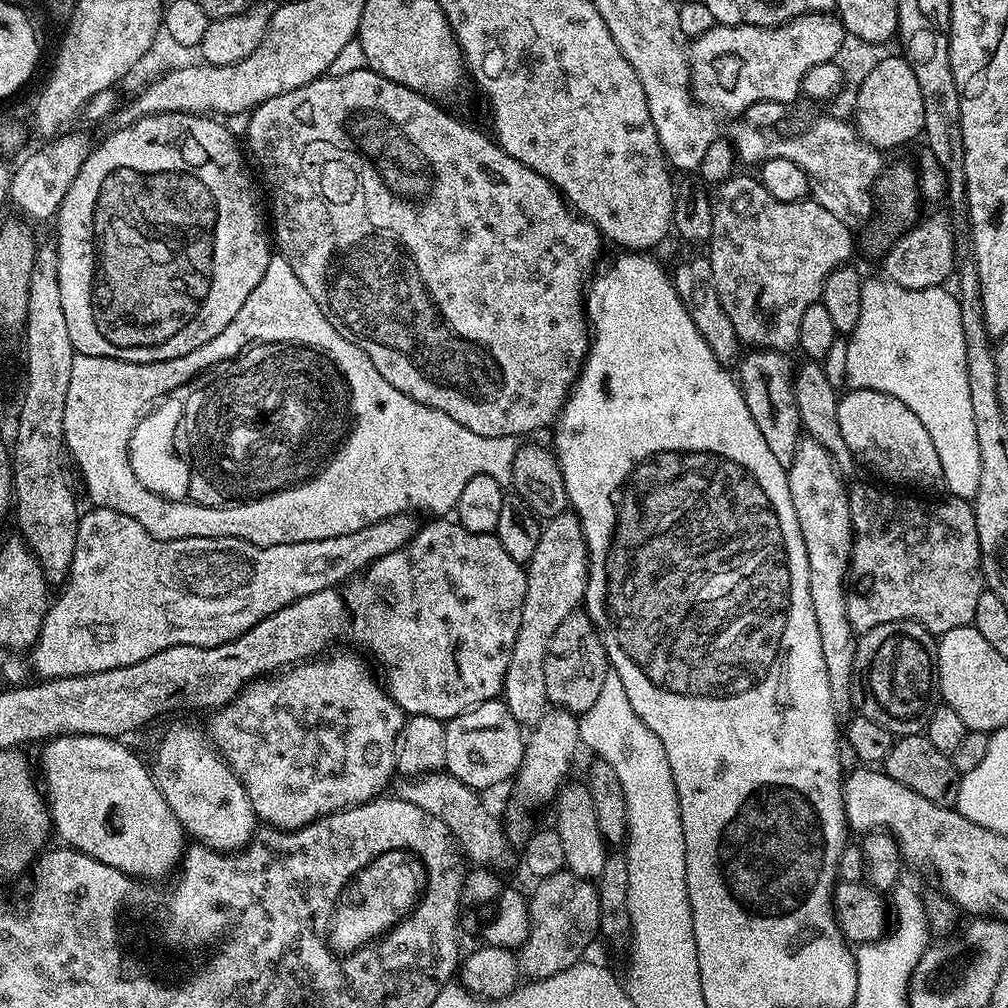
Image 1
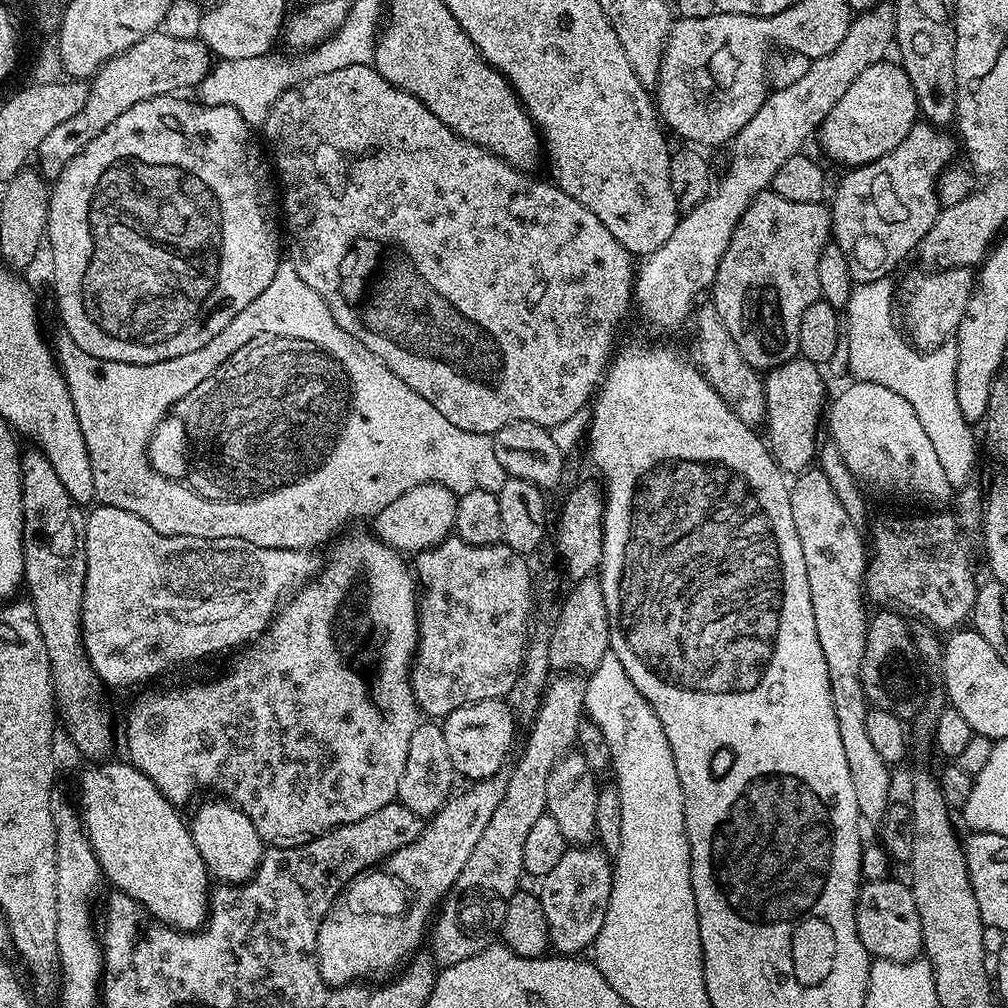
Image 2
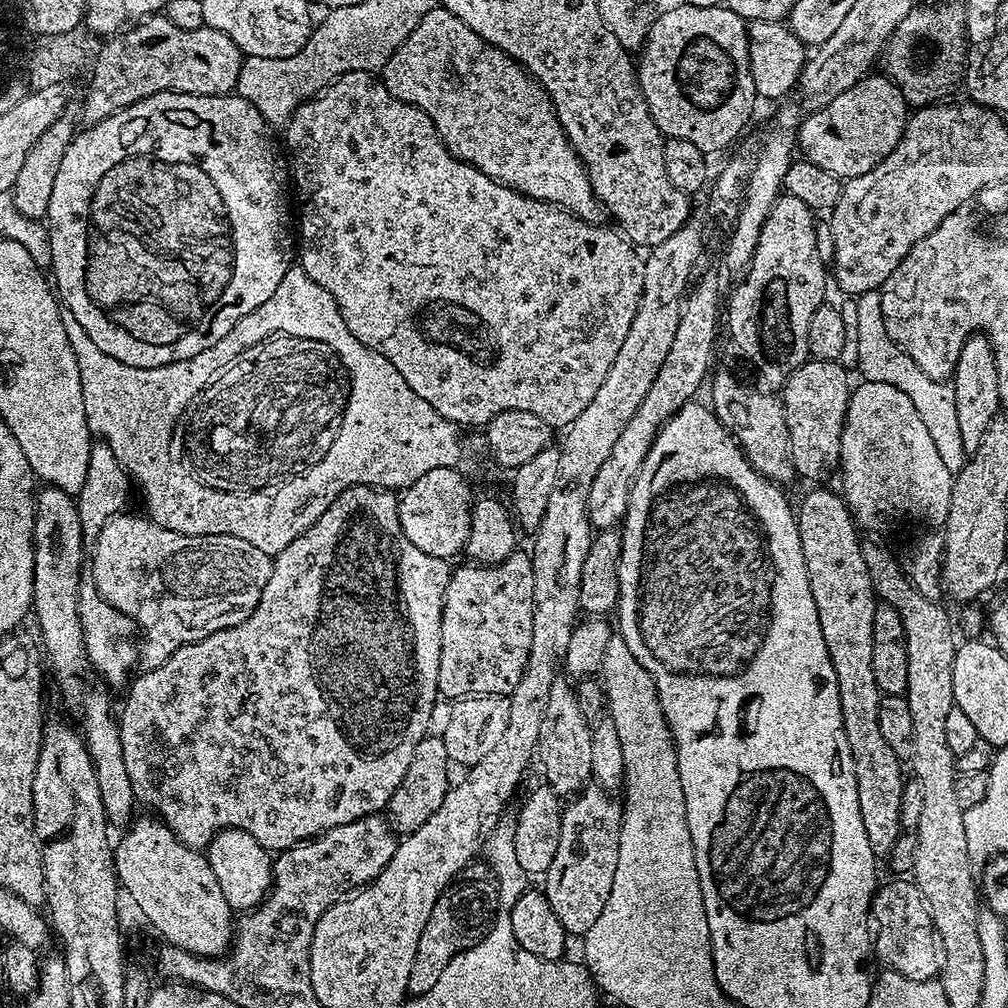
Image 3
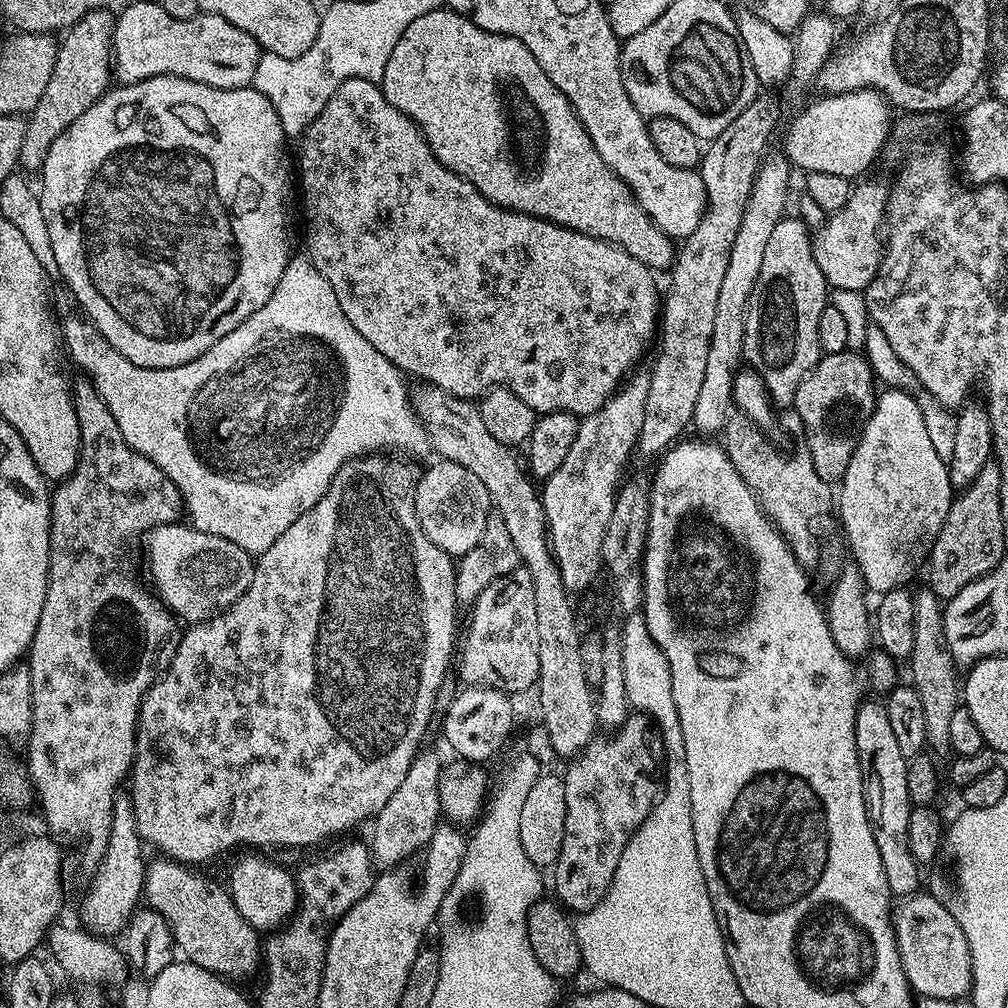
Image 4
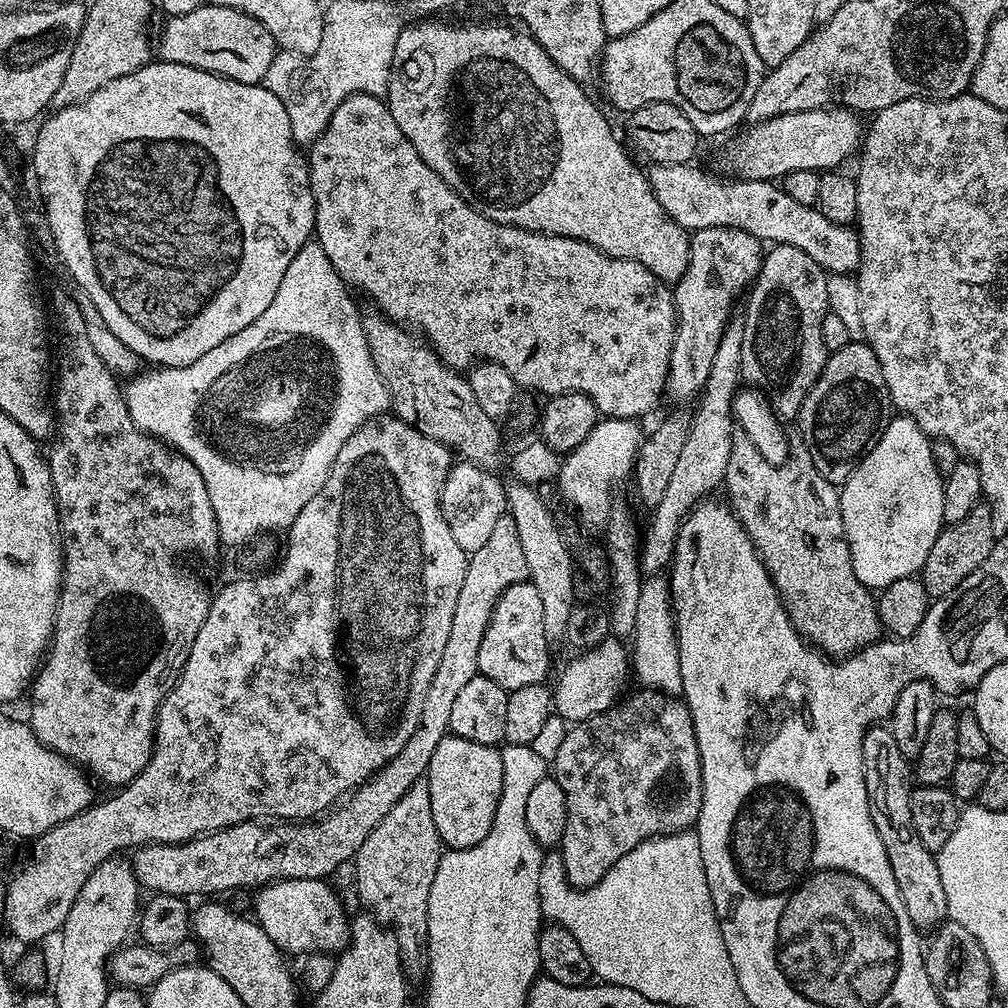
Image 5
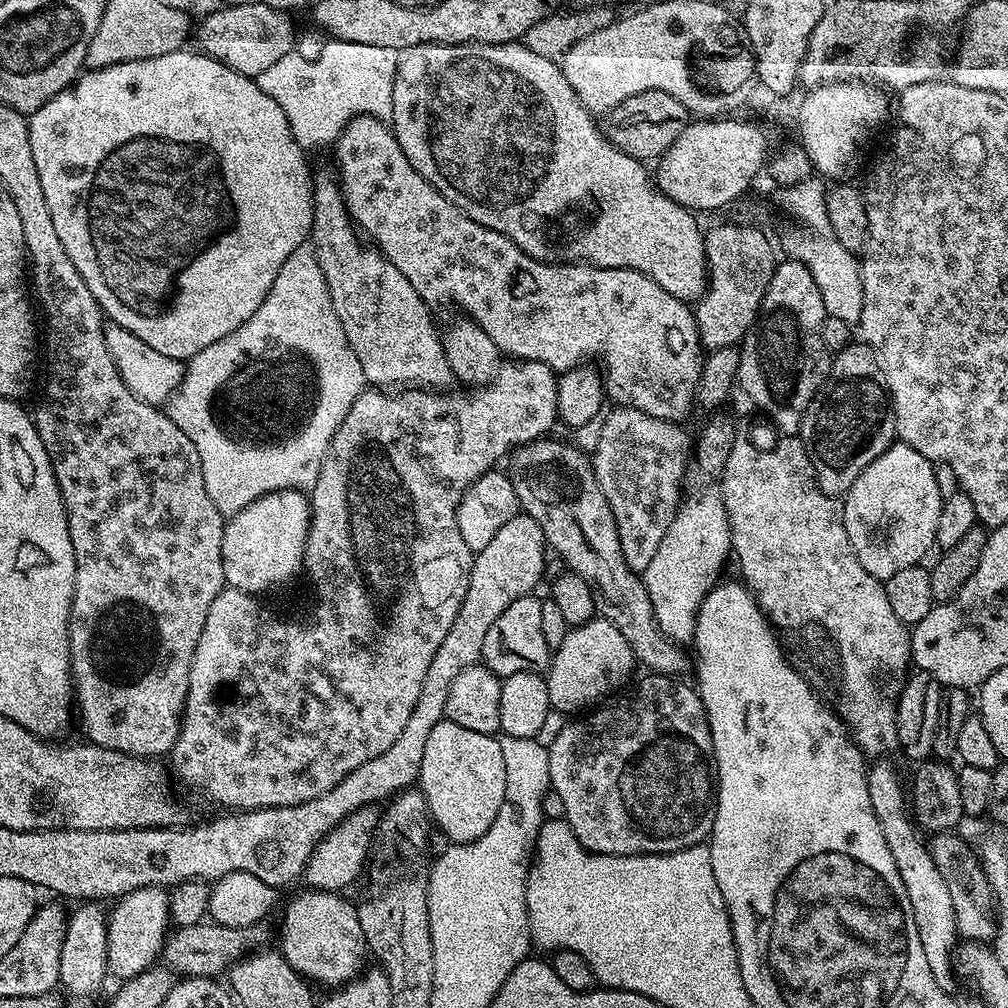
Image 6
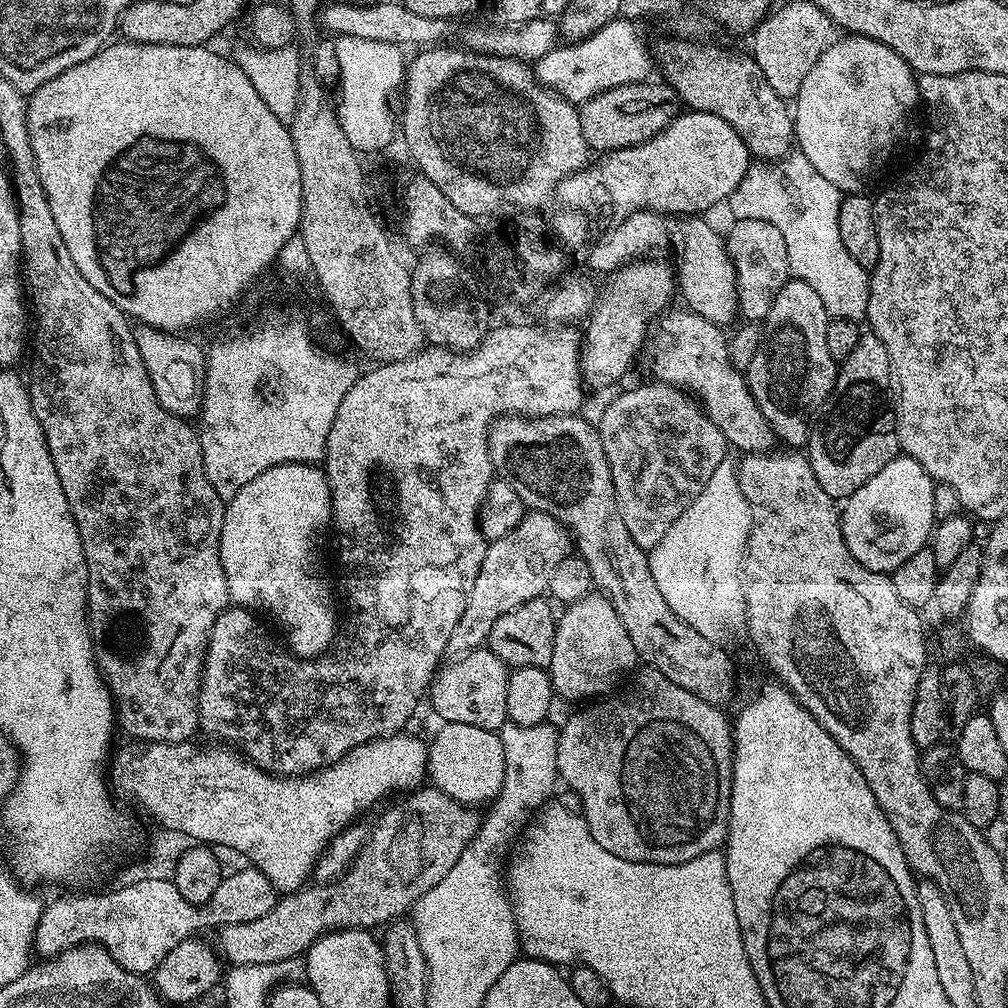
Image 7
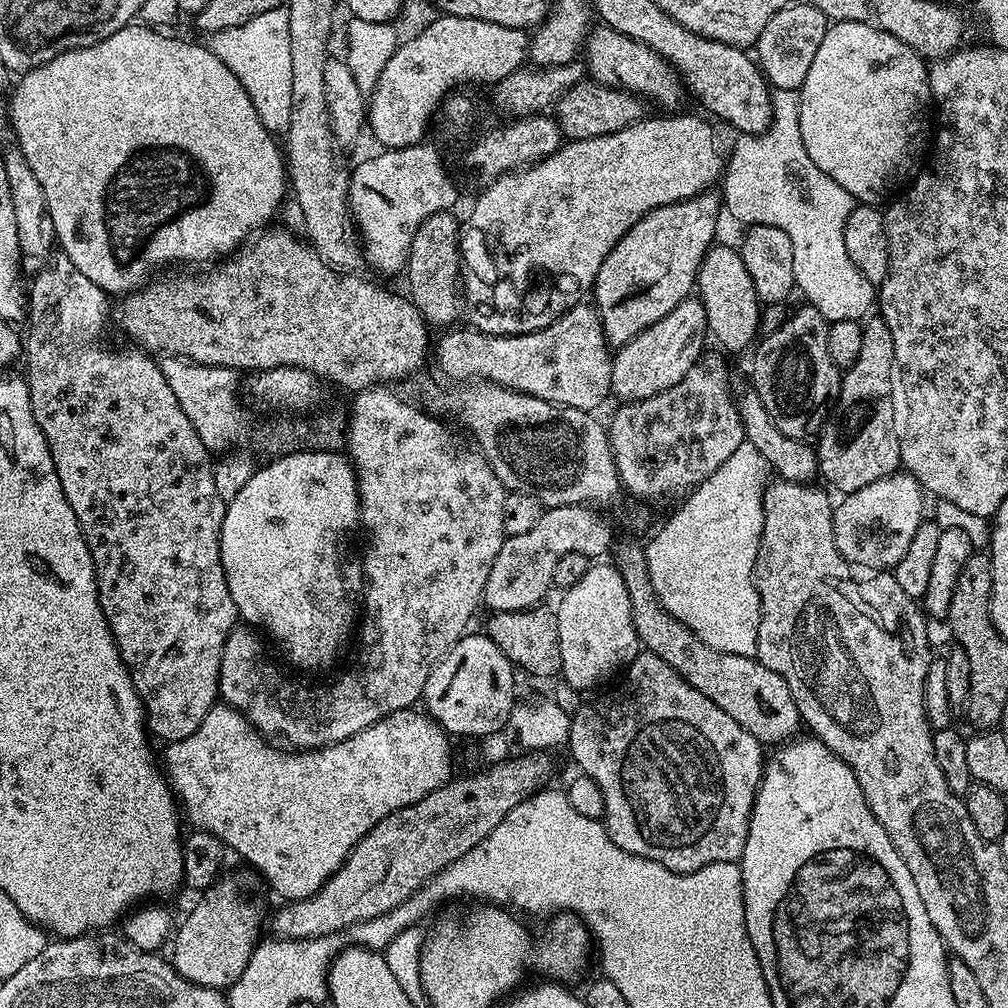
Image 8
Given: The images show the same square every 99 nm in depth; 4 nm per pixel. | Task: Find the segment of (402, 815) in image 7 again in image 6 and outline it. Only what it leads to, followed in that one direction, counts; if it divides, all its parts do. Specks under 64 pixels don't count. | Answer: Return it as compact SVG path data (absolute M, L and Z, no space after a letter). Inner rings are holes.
M205 920L194 926L176 928L167 937L162 960L177 975L213 979L219 977L218 974L227 973L229 968L244 960L249 954L263 949L267 940L268 932L264 926L231 928Z

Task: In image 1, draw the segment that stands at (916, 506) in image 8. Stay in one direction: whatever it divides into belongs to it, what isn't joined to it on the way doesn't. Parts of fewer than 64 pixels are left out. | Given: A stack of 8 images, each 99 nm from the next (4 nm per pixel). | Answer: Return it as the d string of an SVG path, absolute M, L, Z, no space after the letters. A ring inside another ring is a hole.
M854 388L845 391L839 397L838 427L842 429L842 438L846 438L846 446L850 446L853 457L861 465L869 464L878 475L892 484L909 484L909 489L944 488L942 462L938 462L938 450L934 450L934 442L930 442L930 434L926 434L926 426L918 422L918 414L910 410L898 398L885 392L876 392L873 388Z

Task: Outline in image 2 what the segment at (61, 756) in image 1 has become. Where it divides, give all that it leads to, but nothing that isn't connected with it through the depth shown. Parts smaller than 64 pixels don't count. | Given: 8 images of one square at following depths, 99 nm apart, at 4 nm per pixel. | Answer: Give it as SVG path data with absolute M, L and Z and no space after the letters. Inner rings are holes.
M123 759L107 762L92 762L80 772L80 808L78 815L84 825L90 846L100 863L100 870L105 881L113 885L115 891L126 894L135 900L145 913L152 915L153 921L178 932L195 932L204 927L208 918L208 901L210 899L210 873L194 846L189 825L179 816L177 805L169 802L130 762Z

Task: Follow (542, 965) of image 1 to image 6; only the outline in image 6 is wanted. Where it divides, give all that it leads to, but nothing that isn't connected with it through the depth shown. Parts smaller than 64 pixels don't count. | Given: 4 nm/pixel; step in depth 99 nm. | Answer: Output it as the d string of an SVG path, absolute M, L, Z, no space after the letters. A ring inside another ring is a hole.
M648 674L648 675L645 675L645 677L646 677L646 678L645 678L645 680L640 680L640 681L638 681L638 682L637 682L637 684L636 684L636 685L634 685L634 684L635 684L635 683L633 683L633 684L632 684L632 685L631 685L631 687L629 687L629 688L628 688L628 689L627 689L627 691L628 691L628 690L629 690L629 692L628 692L628 693L626 693L626 694L625 694L625 696L622 696L622 695L623 695L623 694L620 694L620 695L617 695L617 696L616 696L616 697L615 697L615 698L612 698L612 699L609 699L609 700L608 700L608 701L607 701L607 702L604 702L604 703L601 703L601 704L600 704L600 705L599 705L599 707L597 707L597 708L596 708L596 709L595 709L595 710L592 710L592 711L589 711L589 712L588 712L588 713L587 713L587 715L588 715L588 714L589 714L589 716L588 716L588 720L574 720L574 719L578 719L578 718L572 718L572 719L569 719L569 720L568 720L568 721L567 721L567 724L566 724L566 725L565 725L565 727L564 727L564 728L563 728L563 730L561 730L561 733L560 733L560 734L558 734L558 738L555 738L555 740L554 740L554 742L553 742L553 744L552 744L552 745L550 745L550 746L548 746L548 747L547 747L547 749L548 749L548 761L549 761L549 762L550 762L550 778L549 778L549 779L548 779L548 783L549 783L549 785L550 785L550 788L551 788L551 791L553 791L553 792L556 792L556 794L557 794L557 796L559 796L559 797L560 797L560 798L562 798L562 803L563 803L563 805L564 805L564 807L565 807L565 812L564 812L564 814L563 814L563 819L565 819L565 820L567 820L567 821L568 821L568 825L569 825L569 826L570 826L570 830L574 830L574 838L578 838L578 842L579 842L579 843L580 843L580 844L581 844L581 845L582 845L582 846L583 846L583 847L584 847L584 849L585 849L585 850L586 850L586 851L587 851L587 852L597 852L597 853L598 853L598 855L600 855L600 856L642 856L642 855L644 855L644 853L646 853L646 852L677 852L677 851L678 851L678 850L682 850L682 849L683 849L683 848L689 848L689 847L690 847L690 846L694 846L694 845L695 845L695 844L702 844L702 843L705 843L705 841L707 841L707 839L708 839L708 837L709 837L709 836L711 836L711 834L712 834L712 823L713 823L713 822L714 822L714 814L715 814L715 813L716 813L716 810L715 810L715 807L714 807L714 761L713 761L713 758L712 758L712 739L711 739L711 738L710 738L710 726L709 726L709 725L708 725L708 713L707 713L707 712L705 712L705 710L704 710L704 703L703 703L703 702L702 702L702 701L701 701L701 700L700 700L700 693L699 693L699 692L697 692L697 691L696 691L696 689L695 689L695 687L693 687L693 685L692 685L692 684L691 684L691 683L688 683L688 684L680 684L680 683L684 683L684 682L681 682L681 681L680 681L680 680L679 680L679 679L676 679L676 678L673 678L673 677L670 677L670 676L661 676L661 675L659 675L659 674Z

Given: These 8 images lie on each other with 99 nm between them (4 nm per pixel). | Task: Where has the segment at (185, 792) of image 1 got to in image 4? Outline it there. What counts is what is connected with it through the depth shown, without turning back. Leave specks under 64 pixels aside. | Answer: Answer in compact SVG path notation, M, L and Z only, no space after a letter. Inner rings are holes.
M264 856L242 857L226 879L226 887L234 906L238 906L238 914L242 914L242 918L261 934L279 929L295 913L298 903L295 875Z

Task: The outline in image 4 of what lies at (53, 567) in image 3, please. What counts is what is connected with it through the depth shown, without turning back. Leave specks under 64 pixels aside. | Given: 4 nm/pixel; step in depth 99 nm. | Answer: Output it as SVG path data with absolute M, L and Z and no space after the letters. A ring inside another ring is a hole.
M121 790L116 793L112 803L108 849L104 851L103 858L96 865L95 873L91 877L92 885L89 886L88 893L84 896L84 905L80 908L80 916L84 919L82 924L88 932L98 937L112 938L115 932L116 935L123 933L128 927L128 919L137 911L142 900L146 871L144 851L145 845L134 822L132 797L127 791Z

